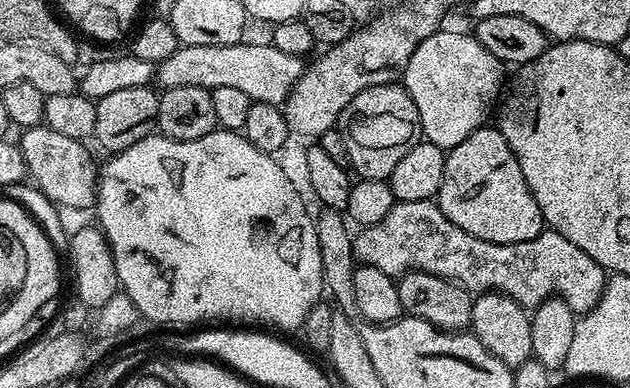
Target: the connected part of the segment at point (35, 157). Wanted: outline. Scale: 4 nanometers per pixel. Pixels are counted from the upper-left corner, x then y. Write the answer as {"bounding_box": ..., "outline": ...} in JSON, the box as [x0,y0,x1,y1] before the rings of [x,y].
{"bounding_box":[17,125,97,208],"outline":[[[45,125],[28,127],[17,139],[19,154],[27,166],[26,174],[30,182],[39,188],[40,193],[56,208],[87,207],[94,204],[97,187],[97,163],[91,160],[86,142],[53,133]]]}

